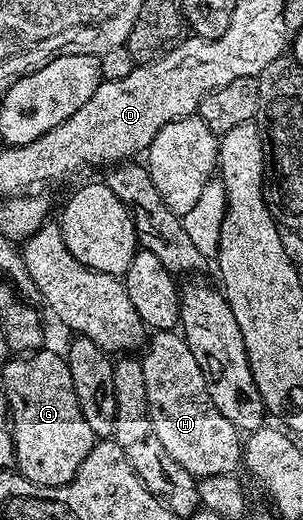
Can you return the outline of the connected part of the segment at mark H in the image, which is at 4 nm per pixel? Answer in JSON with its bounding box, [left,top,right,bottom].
[141,331,242,478]

